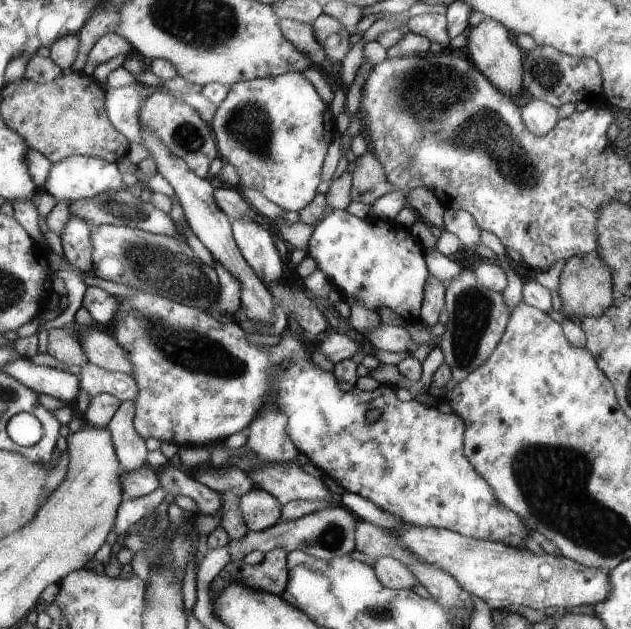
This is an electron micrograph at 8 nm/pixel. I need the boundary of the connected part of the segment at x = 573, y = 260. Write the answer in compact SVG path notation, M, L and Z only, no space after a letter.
M596 252L580 253L568 258L561 270L557 290L562 299L562 308L558 311L551 311L550 318L559 323L568 318L596 317L602 316L612 306L612 267L606 263Z

